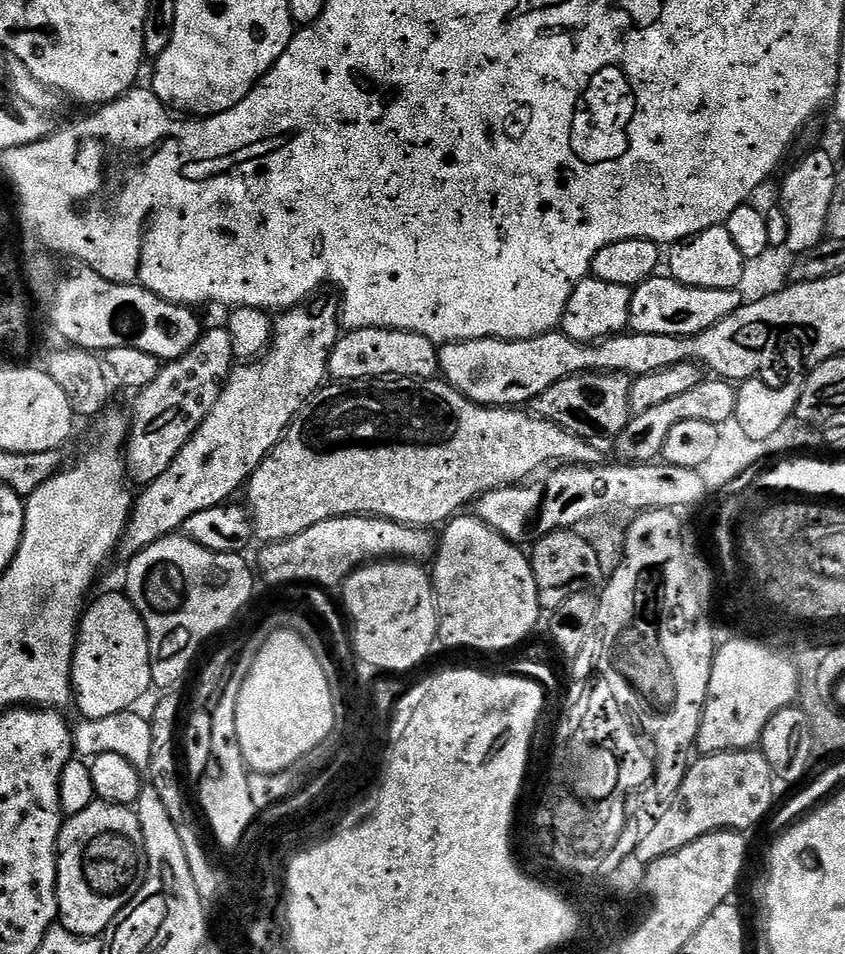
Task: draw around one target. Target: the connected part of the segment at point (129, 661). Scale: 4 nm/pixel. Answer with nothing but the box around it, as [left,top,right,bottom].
[72,591,154,720]

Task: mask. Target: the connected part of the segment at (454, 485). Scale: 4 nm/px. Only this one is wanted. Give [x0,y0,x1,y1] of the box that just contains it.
[246,378,600,542]

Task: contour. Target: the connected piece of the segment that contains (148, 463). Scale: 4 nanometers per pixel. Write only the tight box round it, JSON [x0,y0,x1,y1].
[126,327,234,486]

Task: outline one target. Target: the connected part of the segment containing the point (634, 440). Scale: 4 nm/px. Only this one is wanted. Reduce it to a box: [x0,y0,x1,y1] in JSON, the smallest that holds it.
[614,378,736,462]

